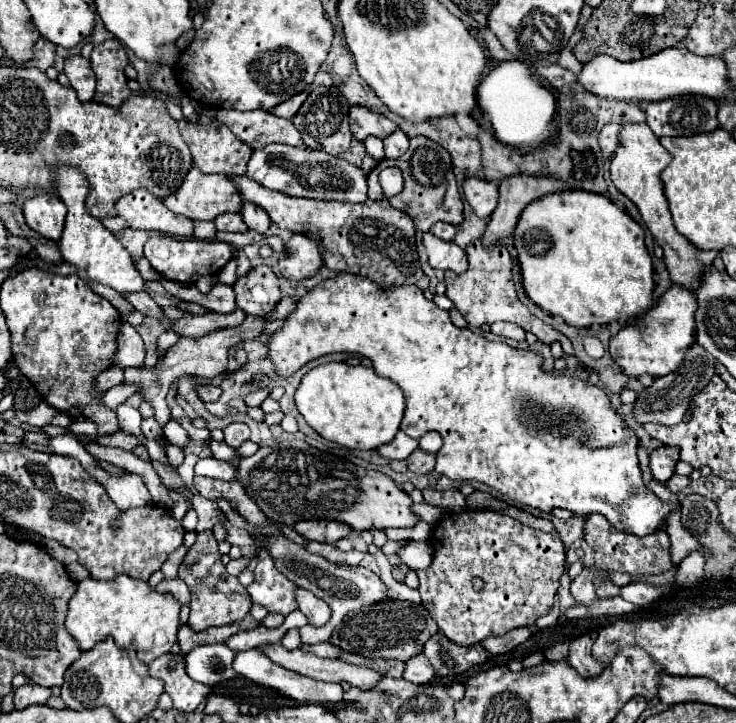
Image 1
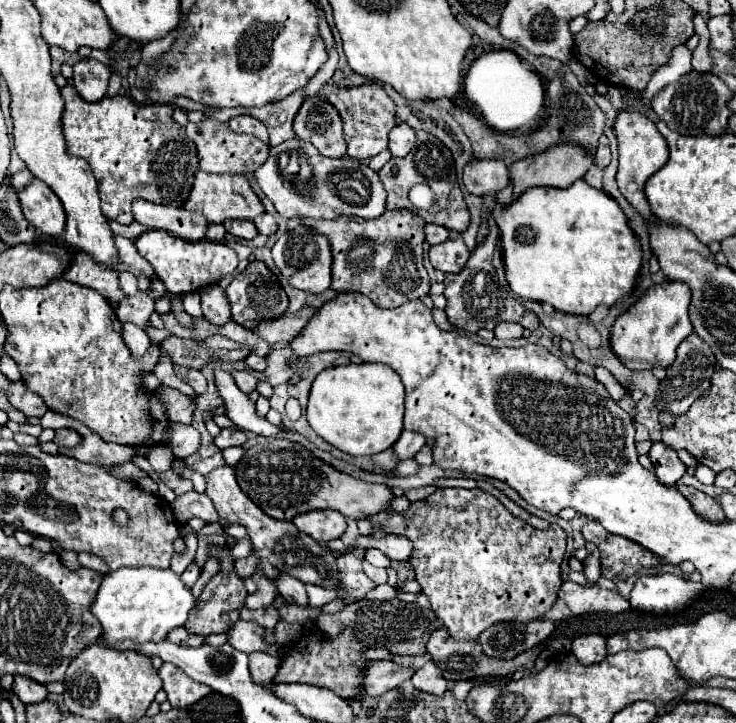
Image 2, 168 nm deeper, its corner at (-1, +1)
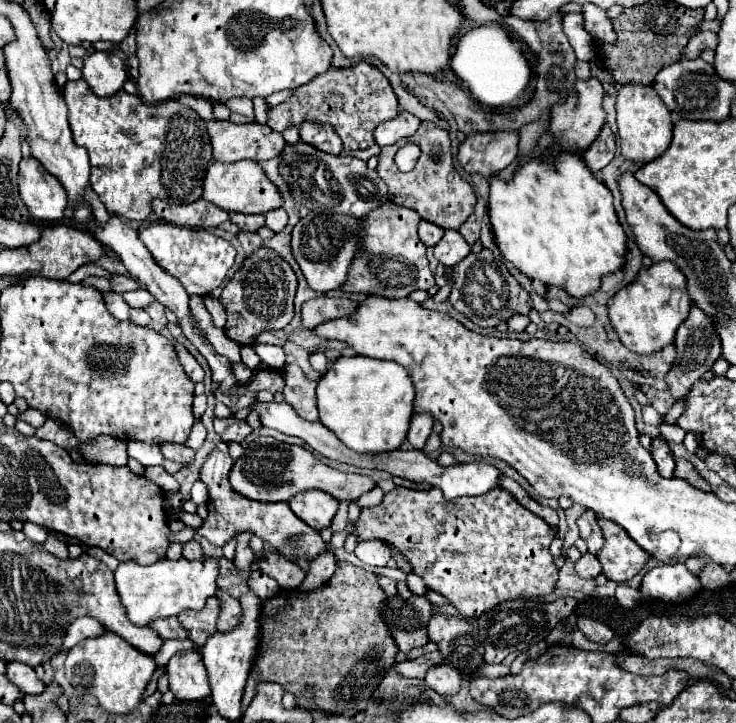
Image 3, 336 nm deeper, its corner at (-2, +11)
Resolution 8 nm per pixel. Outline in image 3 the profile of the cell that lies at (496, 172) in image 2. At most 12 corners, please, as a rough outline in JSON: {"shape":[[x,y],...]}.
{"shape":[[516,132],[468,136],[458,162],[486,178],[518,156]]}

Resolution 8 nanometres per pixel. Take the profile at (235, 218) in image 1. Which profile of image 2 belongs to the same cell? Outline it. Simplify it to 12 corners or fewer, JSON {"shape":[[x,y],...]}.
{"shape":[[249,220],[223,222],[229,234],[253,240],[259,234]]}

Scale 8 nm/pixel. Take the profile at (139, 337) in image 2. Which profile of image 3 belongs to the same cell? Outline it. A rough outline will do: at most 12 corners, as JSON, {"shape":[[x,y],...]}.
{"shape":[[116,292],[104,302],[116,320],[130,318],[130,306]]}

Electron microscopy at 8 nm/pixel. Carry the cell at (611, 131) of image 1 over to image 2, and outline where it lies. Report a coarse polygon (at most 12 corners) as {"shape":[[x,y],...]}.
{"shape":[[607,136],[599,138],[595,164],[607,168],[611,160]]}

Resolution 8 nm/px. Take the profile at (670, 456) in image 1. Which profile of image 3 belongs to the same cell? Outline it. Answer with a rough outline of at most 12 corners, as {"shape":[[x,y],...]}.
{"shape":[[652,440],[660,476],[674,476],[674,456],[666,440]]}

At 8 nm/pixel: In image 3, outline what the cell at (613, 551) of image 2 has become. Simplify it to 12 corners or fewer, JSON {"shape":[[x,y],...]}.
{"shape":[[600,518],[604,548],[596,556],[616,582],[638,574],[650,554],[618,524]]}

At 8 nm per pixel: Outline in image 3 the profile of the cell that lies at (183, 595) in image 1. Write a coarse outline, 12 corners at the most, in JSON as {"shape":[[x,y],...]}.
{"shape":[[196,540],[184,544],[186,560],[202,560],[202,546]]}

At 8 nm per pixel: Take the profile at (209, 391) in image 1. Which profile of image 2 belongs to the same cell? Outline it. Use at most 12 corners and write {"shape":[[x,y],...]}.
{"shape":[[189,368],[187,382],[195,394],[207,390],[207,380],[199,370]]}

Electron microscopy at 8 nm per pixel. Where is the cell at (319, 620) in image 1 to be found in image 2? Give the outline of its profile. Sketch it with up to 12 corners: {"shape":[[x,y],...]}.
{"shape":[[277,574],[277,594],[299,606],[307,604],[305,584]]}

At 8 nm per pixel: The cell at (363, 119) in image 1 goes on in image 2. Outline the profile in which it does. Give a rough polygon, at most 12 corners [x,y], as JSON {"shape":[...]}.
{"shape":[[377,84],[323,86],[343,120],[347,156],[387,148],[395,102]]}

